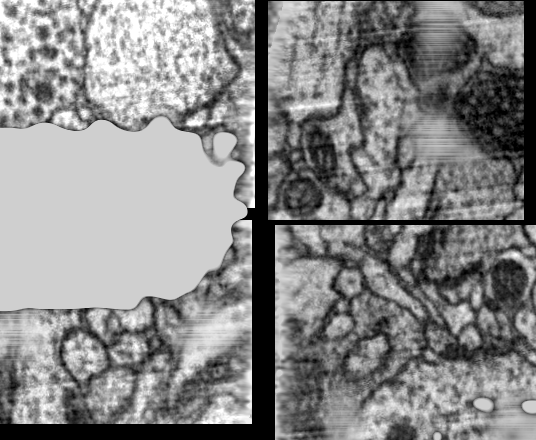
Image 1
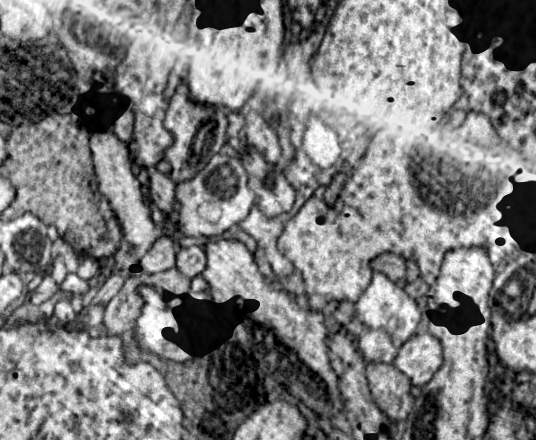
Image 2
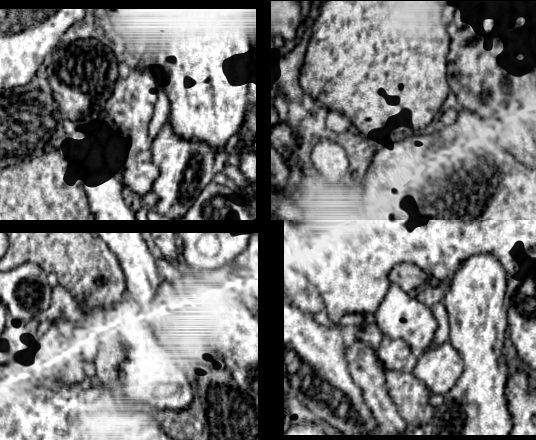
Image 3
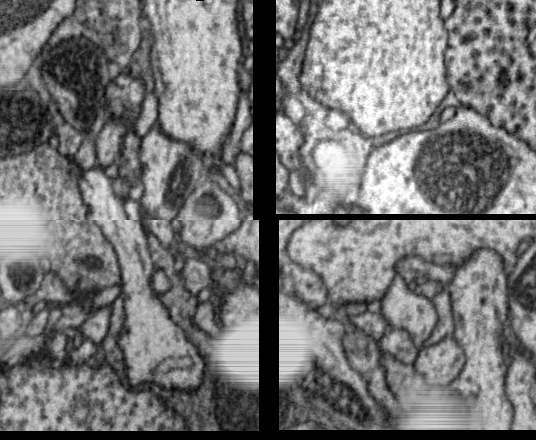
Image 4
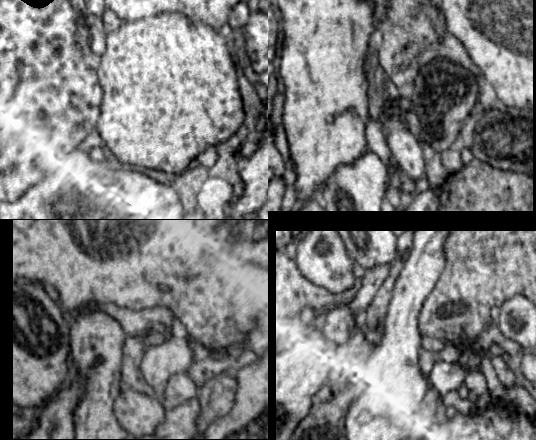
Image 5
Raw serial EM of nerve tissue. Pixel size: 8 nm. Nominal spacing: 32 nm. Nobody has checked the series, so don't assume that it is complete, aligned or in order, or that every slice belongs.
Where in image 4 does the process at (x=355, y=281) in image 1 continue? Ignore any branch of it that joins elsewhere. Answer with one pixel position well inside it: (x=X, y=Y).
(x=195, y=276)

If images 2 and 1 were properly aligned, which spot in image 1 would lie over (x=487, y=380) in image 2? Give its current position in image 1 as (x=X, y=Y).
(x=16, y=374)

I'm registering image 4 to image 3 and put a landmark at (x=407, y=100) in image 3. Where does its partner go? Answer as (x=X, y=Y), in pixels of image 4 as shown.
(x=406, y=97)

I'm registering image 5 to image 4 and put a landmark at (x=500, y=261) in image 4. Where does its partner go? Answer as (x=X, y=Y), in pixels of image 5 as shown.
(x=76, y=310)

